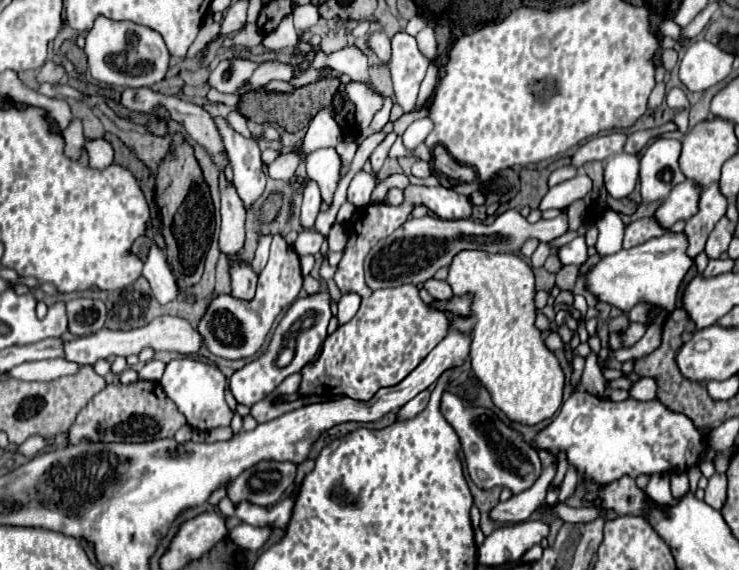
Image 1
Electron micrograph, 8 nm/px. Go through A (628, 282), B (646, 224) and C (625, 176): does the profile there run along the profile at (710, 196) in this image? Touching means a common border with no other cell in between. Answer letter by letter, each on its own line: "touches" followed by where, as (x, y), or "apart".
A: touches (687, 246)
B: apart
C: apart

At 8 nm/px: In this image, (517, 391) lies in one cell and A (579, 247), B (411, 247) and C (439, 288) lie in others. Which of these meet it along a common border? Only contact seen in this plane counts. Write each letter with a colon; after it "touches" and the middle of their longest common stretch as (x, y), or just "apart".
A: apart
B: touches (481, 250)
C: touches (450, 287)

